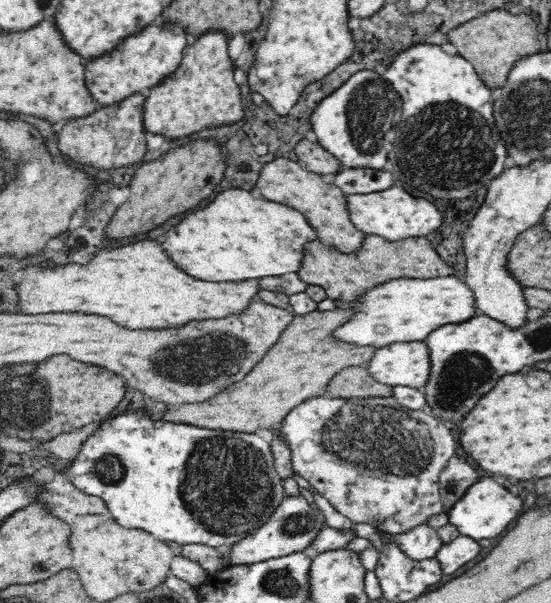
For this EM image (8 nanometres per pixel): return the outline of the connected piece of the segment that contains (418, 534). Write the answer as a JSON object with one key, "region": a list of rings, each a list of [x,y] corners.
{"region":[[[420,523],[401,533],[397,544],[414,559],[428,559],[428,557],[436,555],[436,551],[442,547],[443,541],[437,528],[427,523]]]}

